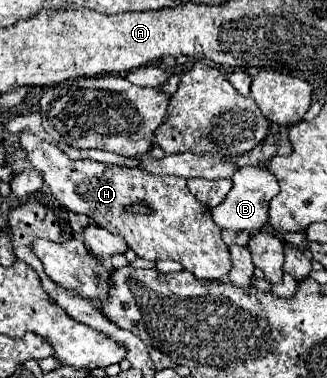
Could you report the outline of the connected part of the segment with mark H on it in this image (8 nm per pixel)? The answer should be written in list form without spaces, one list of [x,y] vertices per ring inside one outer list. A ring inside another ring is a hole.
[[[23,132],[21,134],[21,146],[27,150],[27,156],[33,164],[35,170],[43,174],[43,180],[51,194],[61,202],[71,212],[77,214],[87,214],[91,216],[101,228],[119,234],[125,238],[127,246],[145,260],[175,260],[181,262],[185,270],[193,272],[199,280],[223,280],[227,272],[231,270],[231,260],[229,260],[229,248],[221,240],[221,228],[211,220],[211,212],[207,206],[203,206],[185,186],[185,180],[181,176],[151,176],[145,174],[139,168],[125,168],[125,166],[113,166],[113,164],[103,164],[95,160],[69,160],[57,146]],[[131,202],[147,202],[153,208],[153,214],[143,216],[143,214],[127,214],[123,208],[129,206]]]

